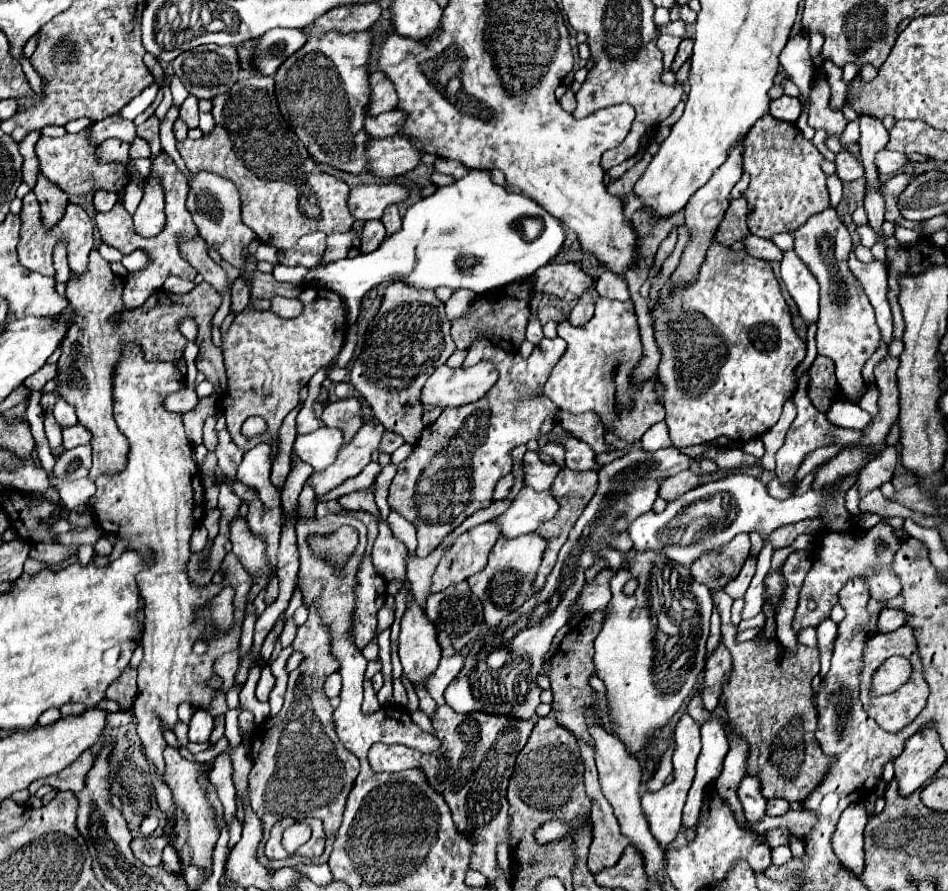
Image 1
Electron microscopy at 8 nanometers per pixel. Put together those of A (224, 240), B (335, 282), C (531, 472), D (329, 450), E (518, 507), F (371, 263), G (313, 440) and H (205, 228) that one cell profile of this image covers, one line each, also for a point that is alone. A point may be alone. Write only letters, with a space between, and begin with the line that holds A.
A H
B F
C
D G
E

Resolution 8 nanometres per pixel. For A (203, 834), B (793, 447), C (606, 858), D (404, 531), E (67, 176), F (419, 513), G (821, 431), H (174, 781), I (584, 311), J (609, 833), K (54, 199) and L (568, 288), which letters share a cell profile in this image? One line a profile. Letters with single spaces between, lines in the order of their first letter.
A H
B G
C J
D
E
F
I
K
L

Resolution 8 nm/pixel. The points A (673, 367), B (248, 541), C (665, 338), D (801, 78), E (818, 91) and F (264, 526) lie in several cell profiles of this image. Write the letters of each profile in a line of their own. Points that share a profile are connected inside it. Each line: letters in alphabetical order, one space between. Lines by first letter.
A C
B
D
E
F

